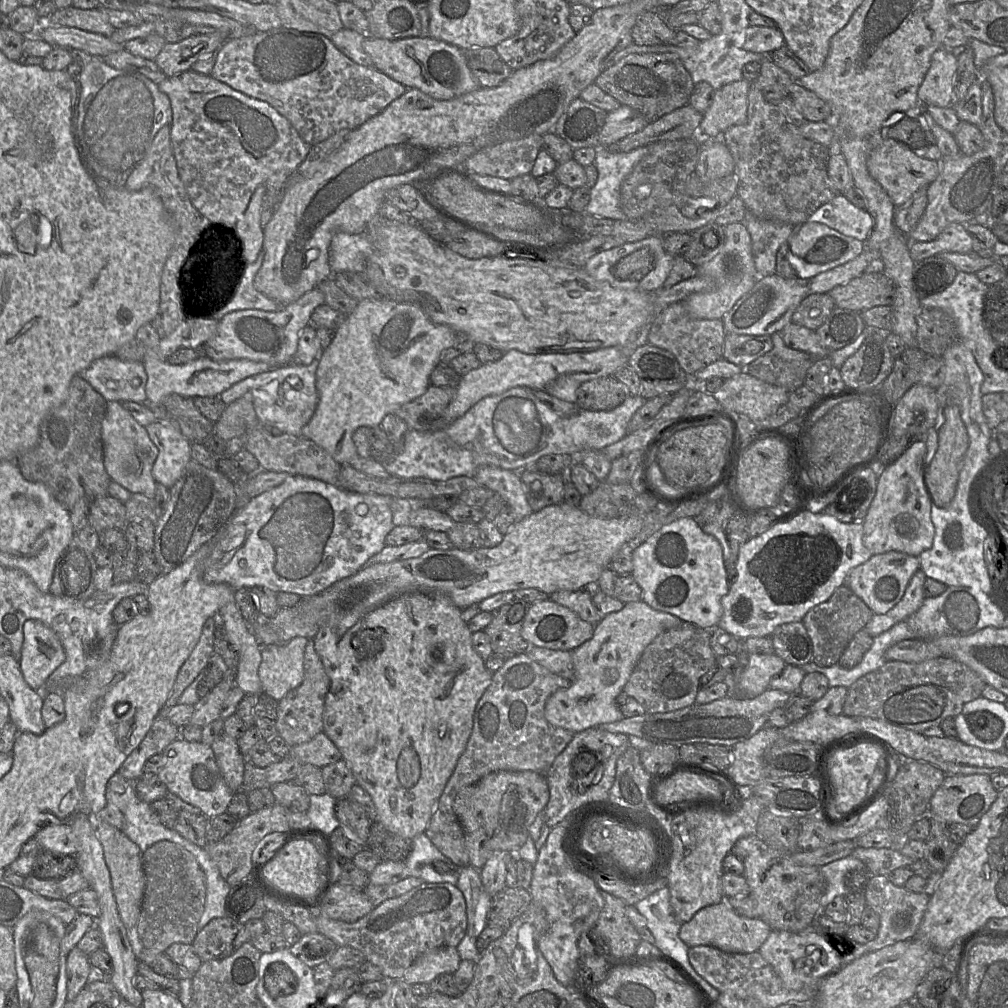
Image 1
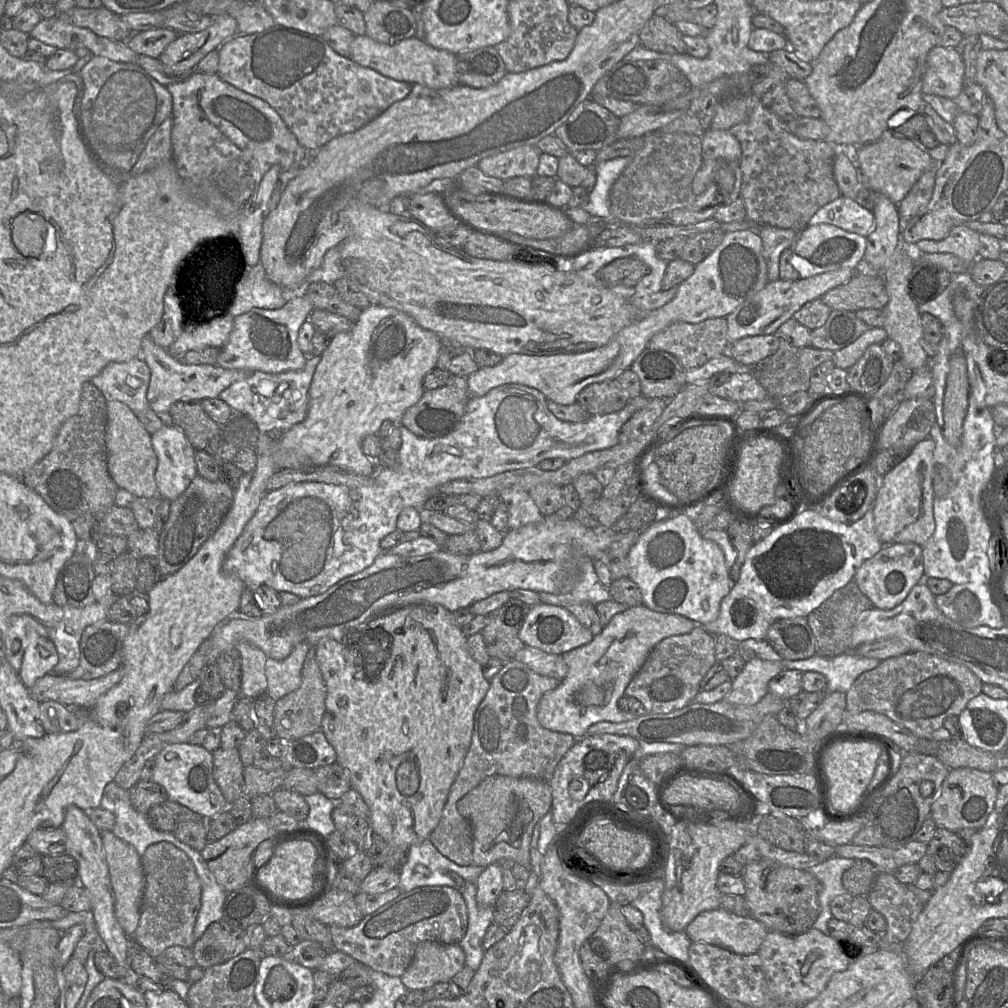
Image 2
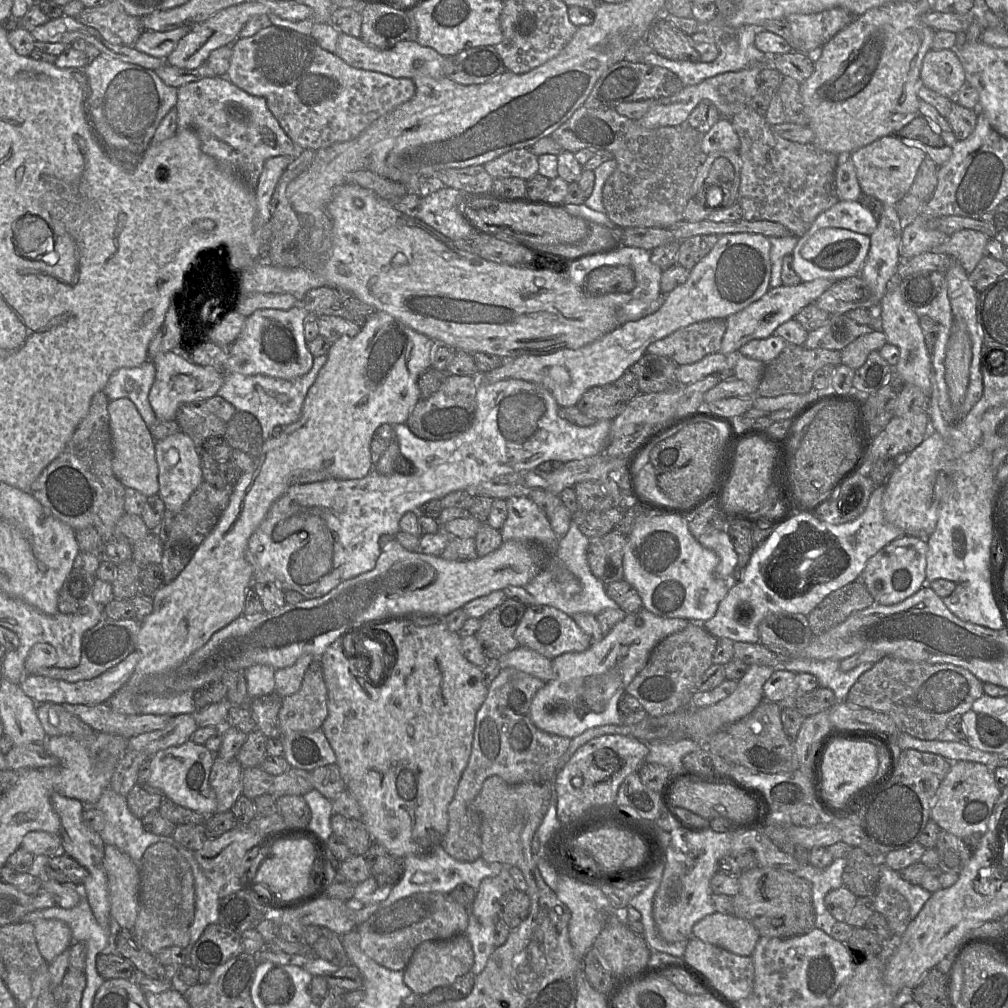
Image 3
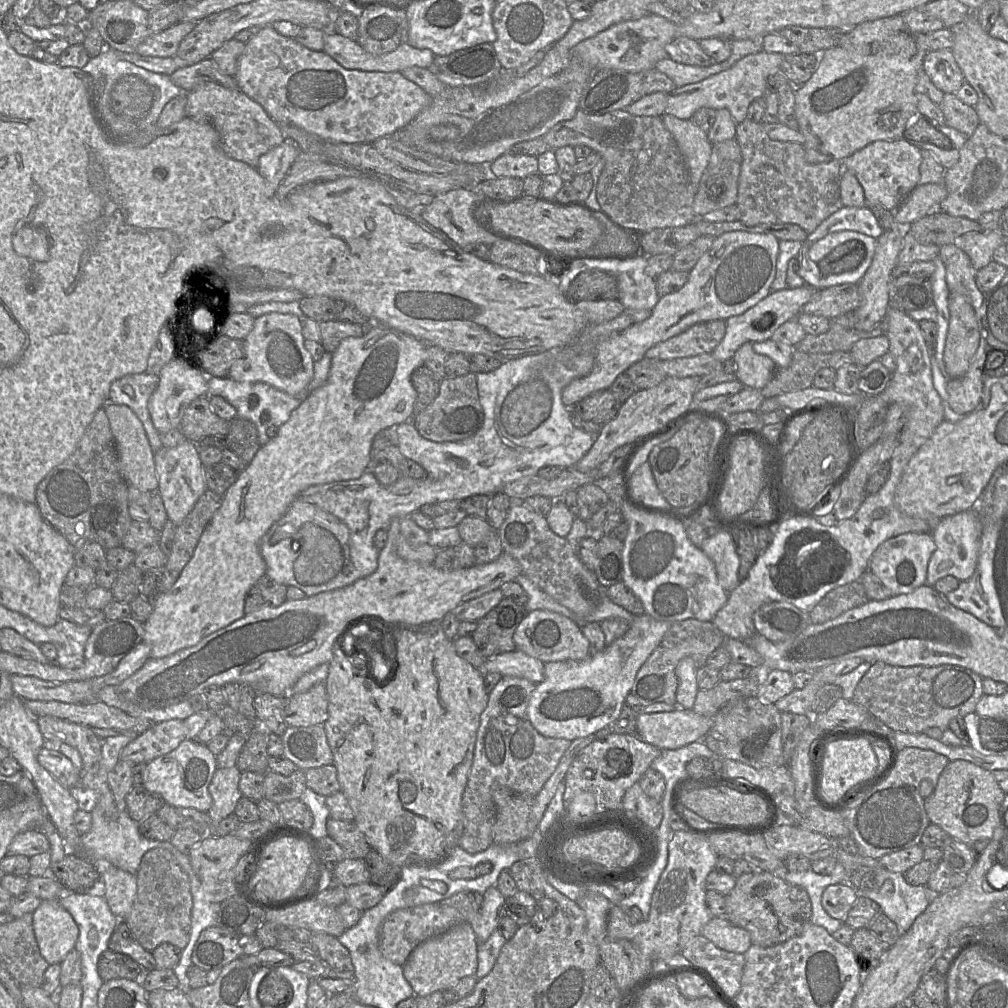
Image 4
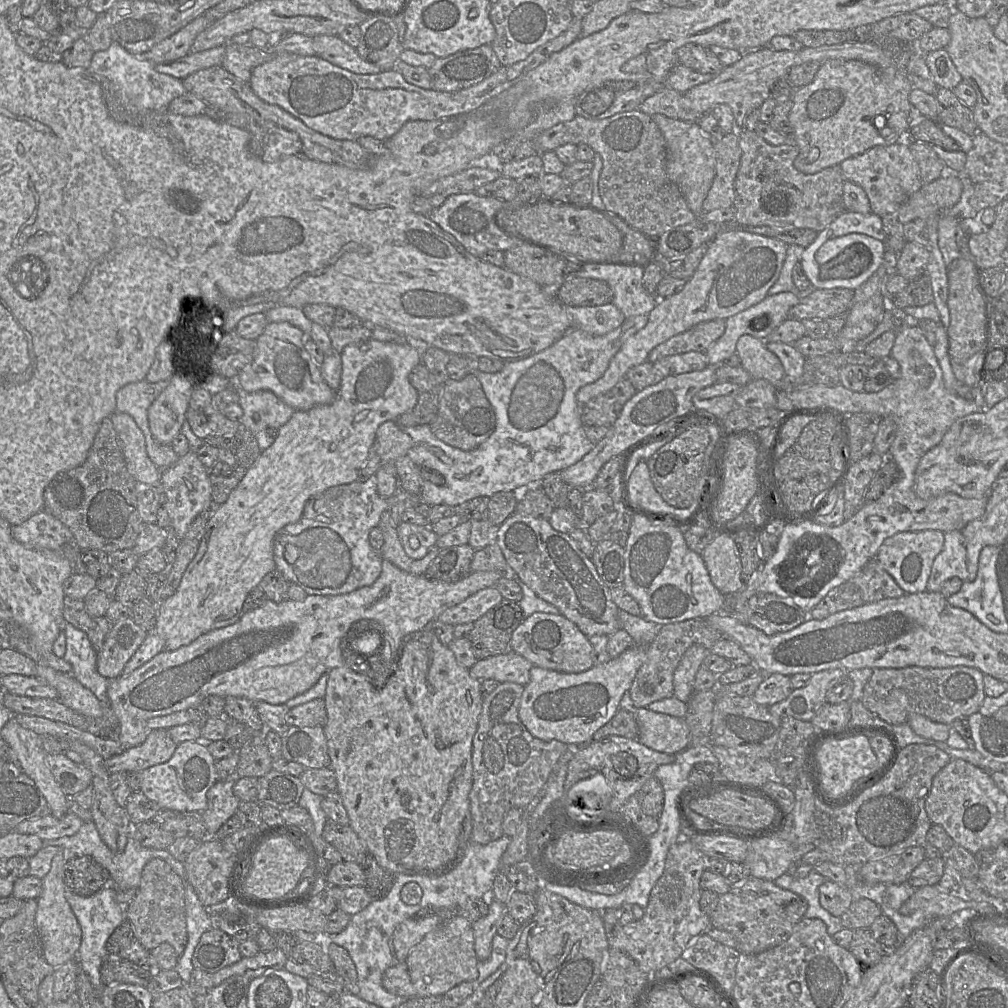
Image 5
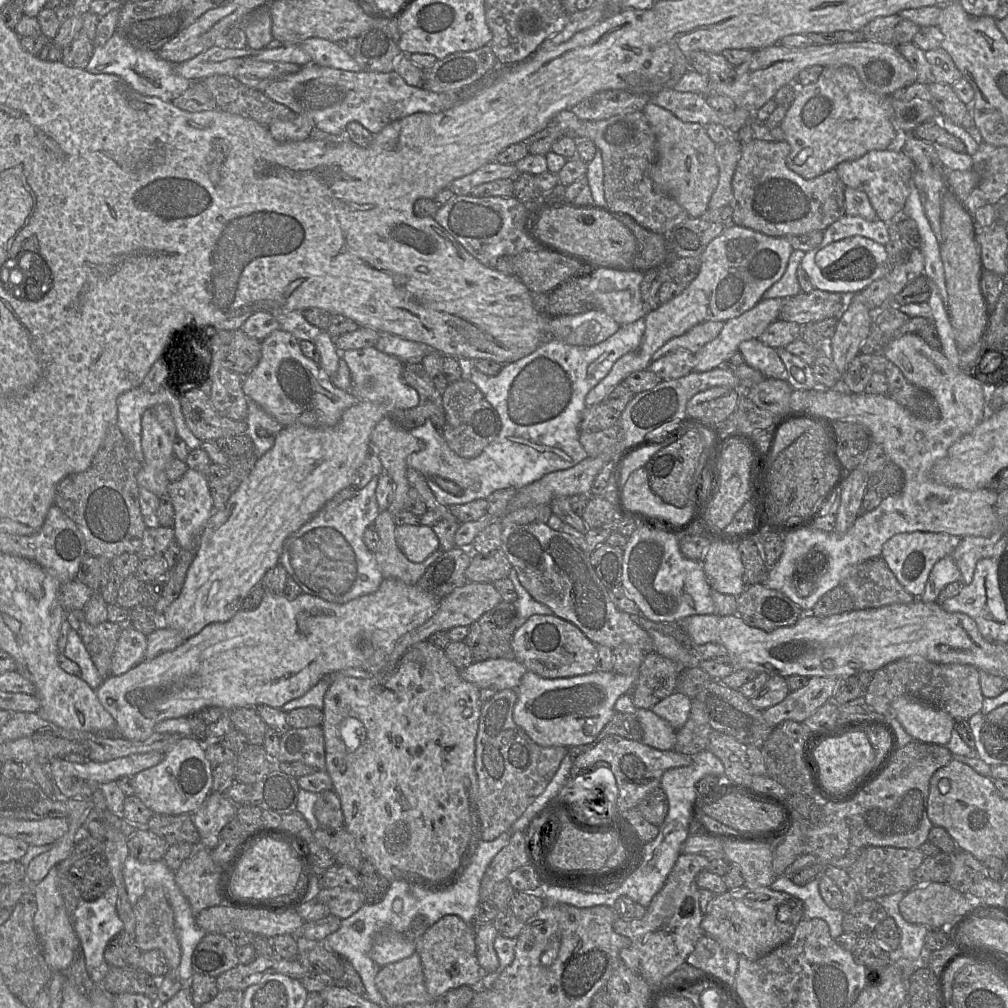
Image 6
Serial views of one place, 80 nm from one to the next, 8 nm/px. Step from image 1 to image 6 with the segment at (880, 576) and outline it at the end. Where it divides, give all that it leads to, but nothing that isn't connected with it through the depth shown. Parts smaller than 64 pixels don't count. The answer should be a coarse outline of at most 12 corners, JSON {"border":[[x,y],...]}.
{"border":[[943,532],[892,536],[881,555],[919,598],[937,561],[957,538]]}

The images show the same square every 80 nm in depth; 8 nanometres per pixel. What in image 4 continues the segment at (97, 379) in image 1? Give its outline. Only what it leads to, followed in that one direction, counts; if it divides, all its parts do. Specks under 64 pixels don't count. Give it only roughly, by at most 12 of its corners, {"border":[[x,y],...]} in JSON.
{"border":[[128,374],[108,399],[127,405],[144,426],[154,453],[164,447],[148,410],[157,374]]}

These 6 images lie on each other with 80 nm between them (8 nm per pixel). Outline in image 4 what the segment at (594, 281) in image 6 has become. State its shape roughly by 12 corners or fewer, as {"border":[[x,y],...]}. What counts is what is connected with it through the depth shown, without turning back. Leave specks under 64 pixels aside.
{"border":[[648,256],[578,258],[557,281],[581,273],[613,274],[625,309],[652,310],[657,281],[645,272]]}

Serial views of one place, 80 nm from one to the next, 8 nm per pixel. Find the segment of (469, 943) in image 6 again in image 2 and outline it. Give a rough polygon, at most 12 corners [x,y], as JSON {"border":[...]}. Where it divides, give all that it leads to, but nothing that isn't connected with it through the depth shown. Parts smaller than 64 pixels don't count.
{"border":[[424,941],[401,980],[408,990],[450,981],[464,966],[459,943]]}

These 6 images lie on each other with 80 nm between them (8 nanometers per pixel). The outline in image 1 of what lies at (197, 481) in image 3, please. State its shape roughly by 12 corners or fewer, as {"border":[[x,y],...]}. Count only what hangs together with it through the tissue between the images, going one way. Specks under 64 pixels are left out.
{"border":[[162,421],[145,428],[158,448],[152,475],[171,488],[192,443]]}

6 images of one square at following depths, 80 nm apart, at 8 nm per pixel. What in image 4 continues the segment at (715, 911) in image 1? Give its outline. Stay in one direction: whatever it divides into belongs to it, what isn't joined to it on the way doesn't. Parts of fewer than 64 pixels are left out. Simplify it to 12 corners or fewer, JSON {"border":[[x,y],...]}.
{"border":[[713,917],[701,935],[728,952],[744,954],[749,932],[725,917]]}

